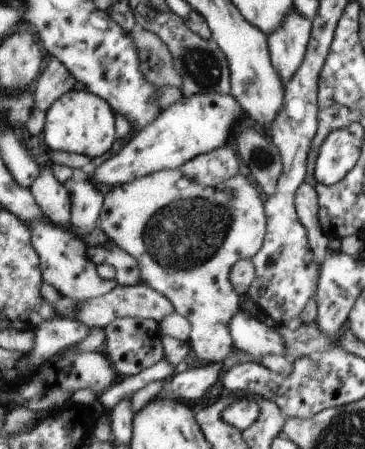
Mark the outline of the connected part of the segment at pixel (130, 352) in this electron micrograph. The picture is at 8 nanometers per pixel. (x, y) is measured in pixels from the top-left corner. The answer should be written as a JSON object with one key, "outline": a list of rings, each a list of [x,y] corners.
{"outline":[[[138,316],[120,317],[103,330],[106,332],[105,356],[112,363],[120,378],[133,376],[166,358],[164,340],[159,324],[152,319]]]}

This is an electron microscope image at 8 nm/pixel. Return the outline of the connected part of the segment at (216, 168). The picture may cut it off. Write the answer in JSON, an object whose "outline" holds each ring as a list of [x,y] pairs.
{"outline":[[[227,144],[211,153],[197,156],[180,170],[184,176],[203,187],[216,188],[223,182],[237,177],[239,166],[242,166],[242,163],[237,158],[237,152],[231,150]]]}

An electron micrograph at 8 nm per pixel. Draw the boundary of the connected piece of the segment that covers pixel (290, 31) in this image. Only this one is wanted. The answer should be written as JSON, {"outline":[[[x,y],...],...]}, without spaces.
{"outline":[[[297,10],[285,20],[284,26],[268,36],[272,64],[287,86],[300,70],[312,38],[313,24]]]}

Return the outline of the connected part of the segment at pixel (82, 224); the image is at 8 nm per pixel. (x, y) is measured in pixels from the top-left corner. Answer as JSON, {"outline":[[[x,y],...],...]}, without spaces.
{"outline":[[[52,164],[54,178],[59,180],[72,199],[72,228],[83,239],[91,235],[101,221],[105,189],[92,182],[88,169],[71,169],[66,165]]]}

